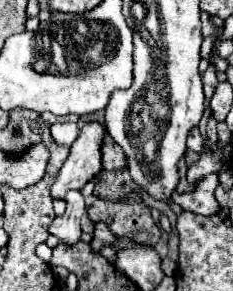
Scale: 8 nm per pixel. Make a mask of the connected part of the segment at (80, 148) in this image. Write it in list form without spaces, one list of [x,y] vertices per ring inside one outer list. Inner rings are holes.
[[[85,122],[77,140],[71,146],[71,154],[65,160],[55,184],[51,186],[53,198],[65,198],[67,190],[83,188],[95,174],[101,172],[101,142],[107,130],[101,122]]]

